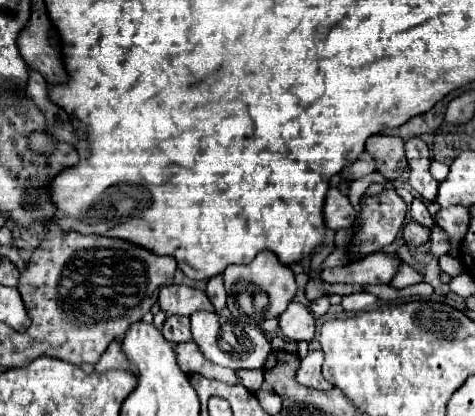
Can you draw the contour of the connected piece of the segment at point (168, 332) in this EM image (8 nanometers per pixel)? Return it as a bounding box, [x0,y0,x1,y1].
[163,315,191,345]

